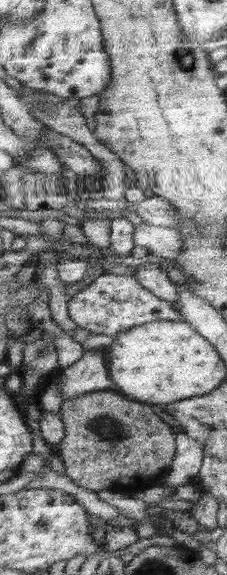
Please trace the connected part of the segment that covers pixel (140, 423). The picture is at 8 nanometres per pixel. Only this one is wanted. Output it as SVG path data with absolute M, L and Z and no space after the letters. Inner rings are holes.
M58 380L49 384L38 401L41 411L62 414L66 423L66 438L56 448L64 462L65 473L85 491L91 490L143 490L156 484L156 481L167 473L173 465L177 453L177 441L171 426L165 423L160 413L153 411L151 405L141 405L137 400L117 395L117 391L101 390L85 394L79 398L63 400L57 390Z

